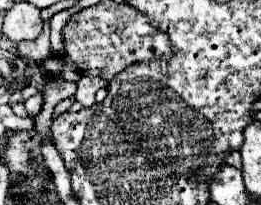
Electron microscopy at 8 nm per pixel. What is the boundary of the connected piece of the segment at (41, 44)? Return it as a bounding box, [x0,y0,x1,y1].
[16,20,50,68]

